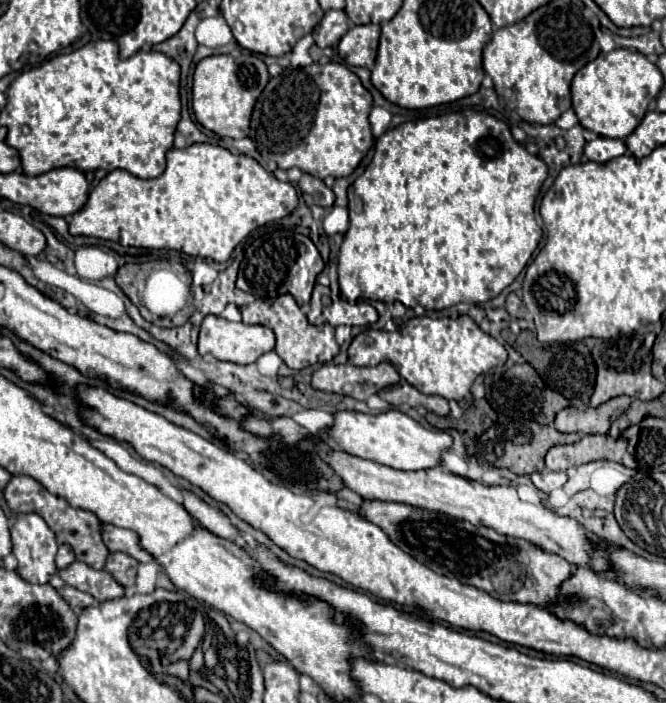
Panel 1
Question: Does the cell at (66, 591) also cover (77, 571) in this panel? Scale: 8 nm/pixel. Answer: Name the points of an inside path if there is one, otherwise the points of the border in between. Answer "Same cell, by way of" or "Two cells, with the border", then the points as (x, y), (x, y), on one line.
Two cells, with the border (62, 584), (73, 586), (78, 590), (82, 590), (82, 592), (88, 592), (88, 594), (91, 594), (97, 600), (98, 604)

